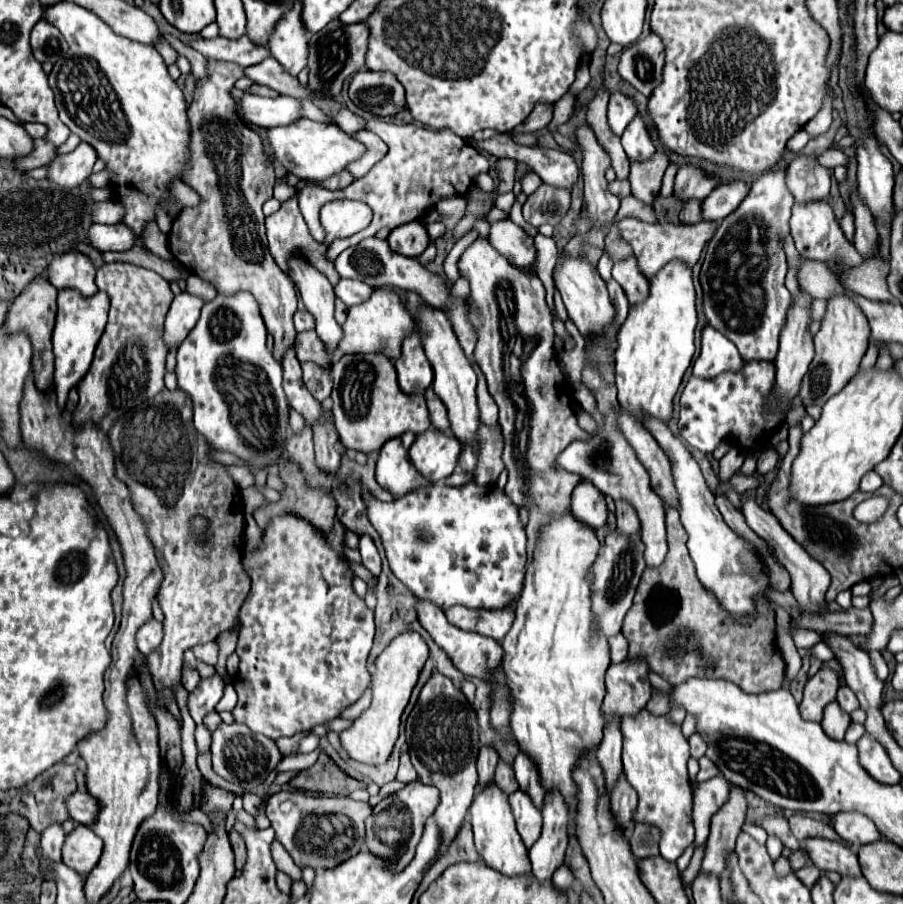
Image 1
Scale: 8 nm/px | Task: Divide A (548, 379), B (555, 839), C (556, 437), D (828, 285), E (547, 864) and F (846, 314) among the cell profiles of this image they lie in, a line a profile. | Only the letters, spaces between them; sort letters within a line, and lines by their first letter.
A C
B E
D
F

